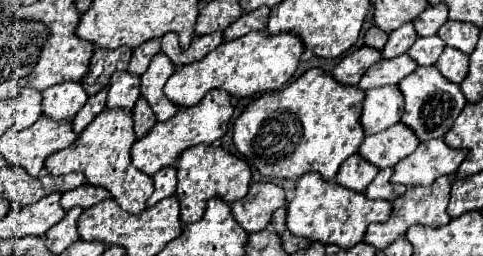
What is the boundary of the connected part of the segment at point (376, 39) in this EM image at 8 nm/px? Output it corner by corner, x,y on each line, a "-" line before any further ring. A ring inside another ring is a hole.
372,26
372,28
366,32
366,36
364,36
364,44
370,46
370,48
376,48
376,50
380,50
380,48
386,44
386,40
388,40
388,34
382,32
382,30
376,28
376,26

